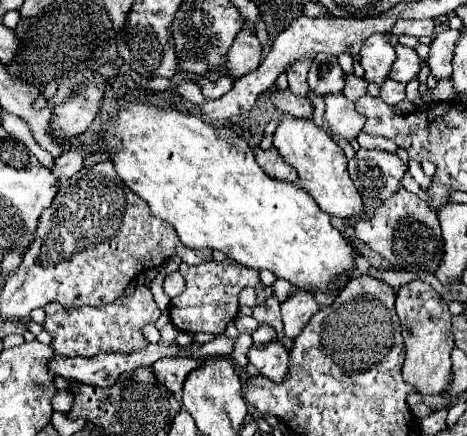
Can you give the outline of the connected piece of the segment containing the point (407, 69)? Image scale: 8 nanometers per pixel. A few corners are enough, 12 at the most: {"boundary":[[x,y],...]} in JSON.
{"boundary":[[395,46],[397,60],[389,78],[407,84],[419,74],[421,58]]}

